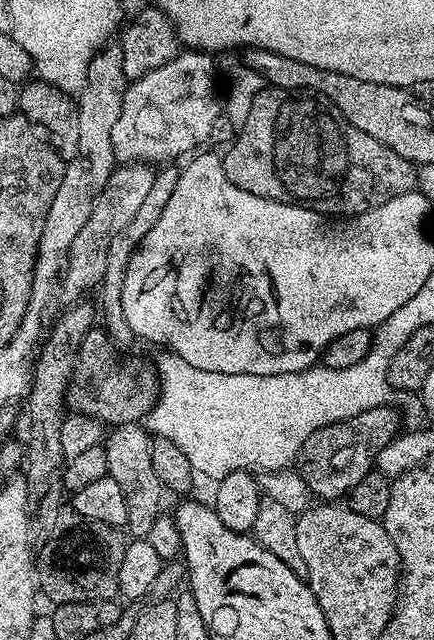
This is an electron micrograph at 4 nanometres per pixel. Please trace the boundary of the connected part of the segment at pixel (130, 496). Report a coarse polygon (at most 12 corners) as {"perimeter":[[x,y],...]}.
{"perimeter":[[140,423],[104,437],[109,476],[123,486],[127,532],[148,537],[162,515],[151,436]]}

